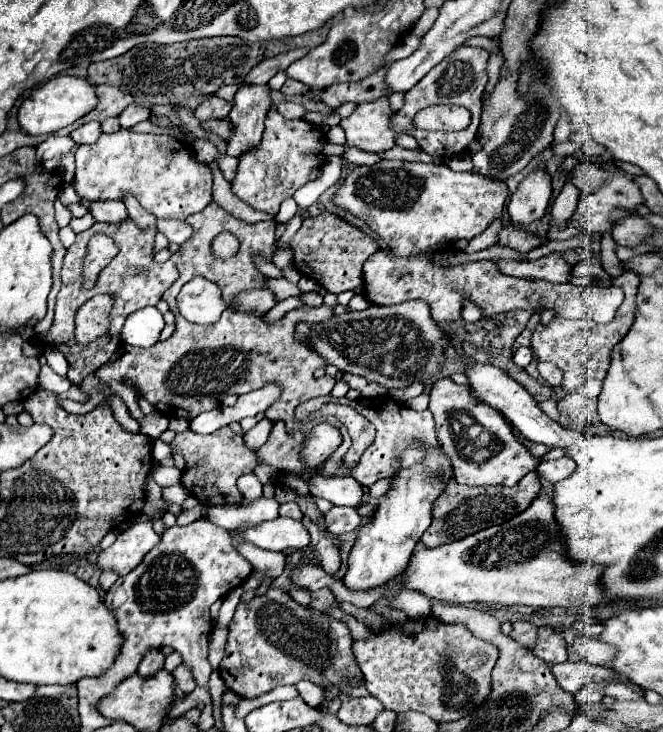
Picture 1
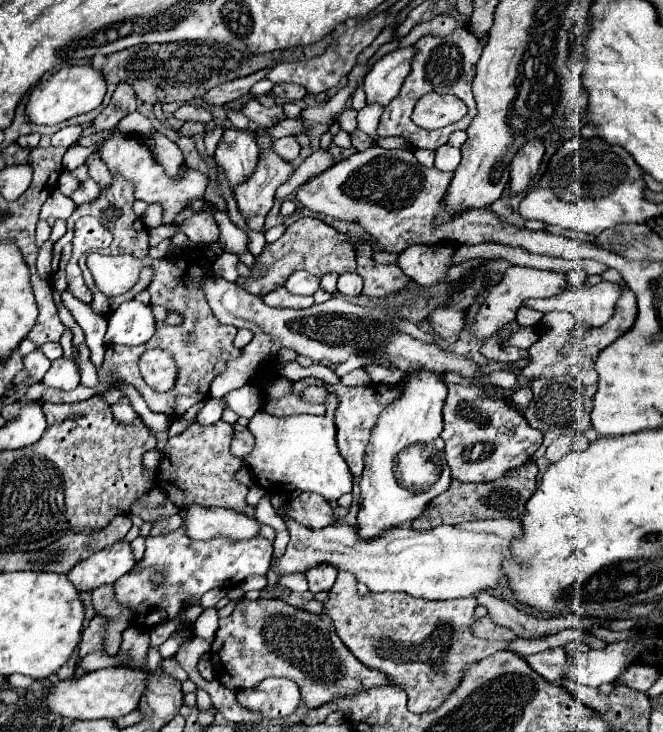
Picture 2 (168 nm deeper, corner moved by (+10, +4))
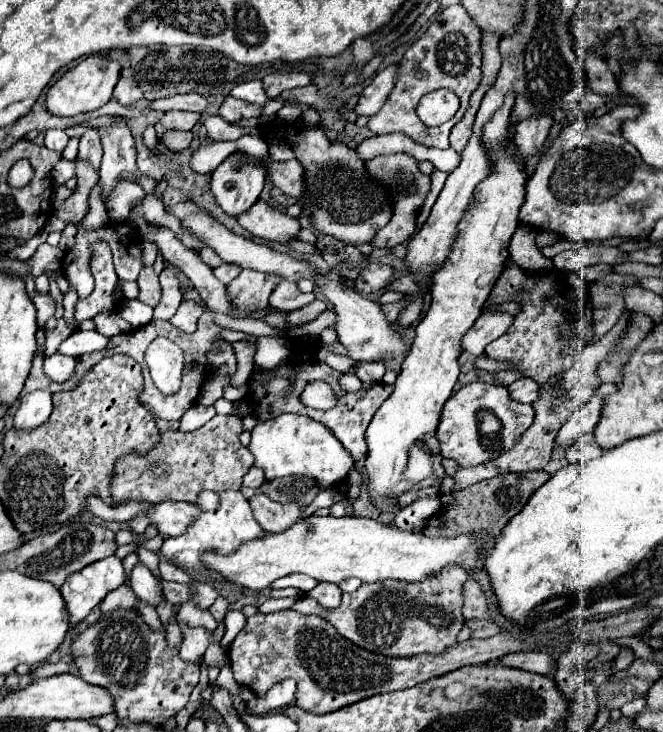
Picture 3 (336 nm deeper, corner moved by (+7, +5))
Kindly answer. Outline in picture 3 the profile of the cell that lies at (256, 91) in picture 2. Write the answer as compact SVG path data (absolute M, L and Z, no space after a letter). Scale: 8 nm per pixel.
M260 79L236 85L230 91L230 95L236 97L236 99L242 99L242 101L248 101L248 103L258 103L258 105L266 105L268 103L268 95L266 95L266 89L264 89Z

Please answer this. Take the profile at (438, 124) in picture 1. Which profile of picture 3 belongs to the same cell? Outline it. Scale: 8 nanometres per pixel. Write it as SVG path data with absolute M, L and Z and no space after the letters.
M436 89L420 99L416 113L424 125L436 127L450 121L456 115L458 107L460 107L460 99L456 97L454 91Z

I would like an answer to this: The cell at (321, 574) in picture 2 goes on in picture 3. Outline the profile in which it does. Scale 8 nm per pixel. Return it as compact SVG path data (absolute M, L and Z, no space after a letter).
M320 581L320 583L318 583L312 591L308 591L306 595L312 597L312 599L316 599L322 607L338 607L342 591L340 591L340 587L338 587L336 583L324 583L324 581Z

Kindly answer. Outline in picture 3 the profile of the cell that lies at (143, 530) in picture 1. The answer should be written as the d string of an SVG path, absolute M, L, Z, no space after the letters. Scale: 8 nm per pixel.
M110 555L96 563L90 563L76 575L70 575L60 587L66 607L70 611L70 625L82 621L110 591L126 581L122 559Z

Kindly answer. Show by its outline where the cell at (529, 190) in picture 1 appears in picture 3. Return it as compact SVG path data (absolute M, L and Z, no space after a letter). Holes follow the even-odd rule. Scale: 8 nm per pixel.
M506 95L502 109L492 117L492 121L484 129L482 141L490 151L494 171L488 179L484 179L476 187L476 203L472 205L472 209L468 209L468 213L460 223L456 247L452 249L452 255L446 259L442 269L436 271L434 275L430 287L432 295L430 309L416 327L416 339L412 343L408 357L402 363L400 375L394 383L394 391L386 399L386 403L380 405L380 409L376 411L374 419L366 429L368 457L364 461L364 467L368 471L368 495L374 507L382 513L390 511L394 499L406 493L408 485L412 485L402 479L410 441L412 445L424 443L434 451L434 475L412 487L416 489L440 487L446 475L442 467L442 455L438 449L440 443L436 439L436 429L440 423L442 407L446 399L452 395L452 389L460 375L458 357L462 353L462 337L480 317L494 283L504 271L504 263L508 259L508 245L518 227L518 207L524 203L526 175L522 163L526 163L532 155L540 153L552 127L550 115L532 117L526 119L524 123L518 123L514 129L514 145L516 145L516 159L520 163L516 163L514 145L510 143L508 131L508 117L512 103L514 95ZM408 425L412 425L412 431L408 431Z

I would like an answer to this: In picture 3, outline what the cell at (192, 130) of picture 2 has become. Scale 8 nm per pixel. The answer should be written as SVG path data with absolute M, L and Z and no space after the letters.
M166 131L162 135L162 143L170 149L170 151L180 151L190 147L192 143L192 131Z

